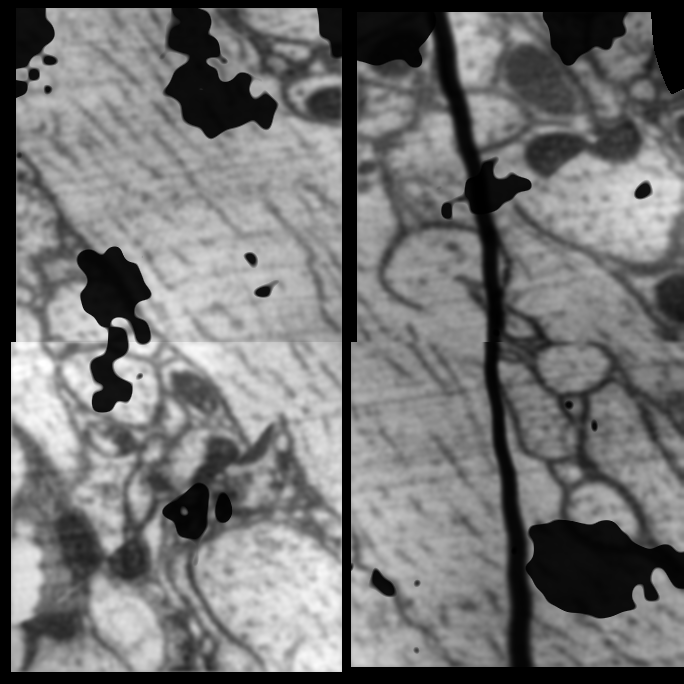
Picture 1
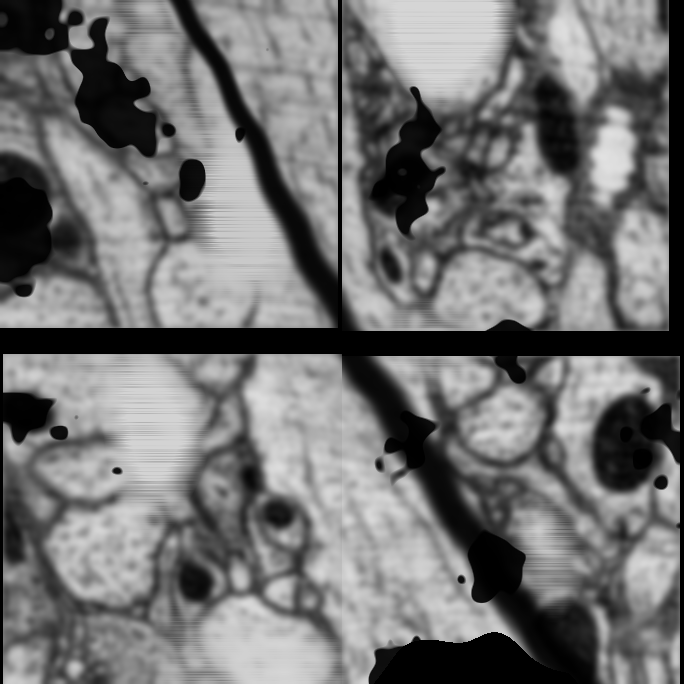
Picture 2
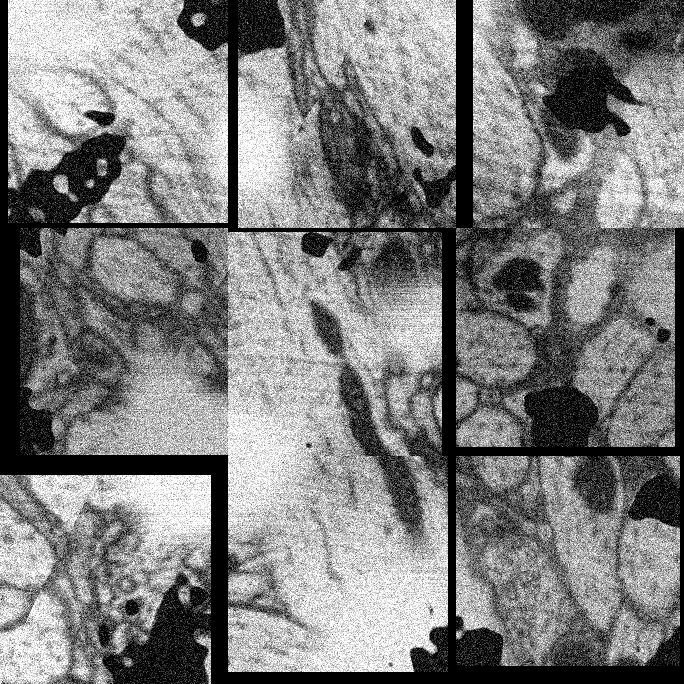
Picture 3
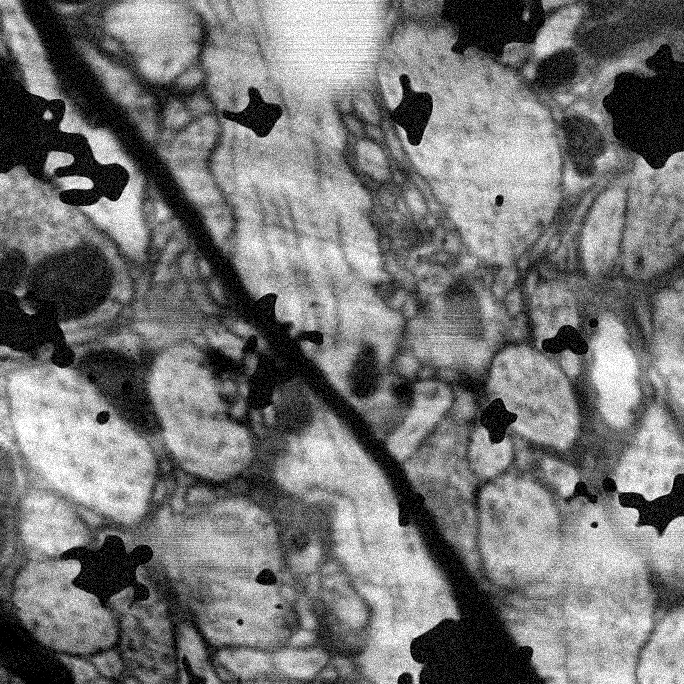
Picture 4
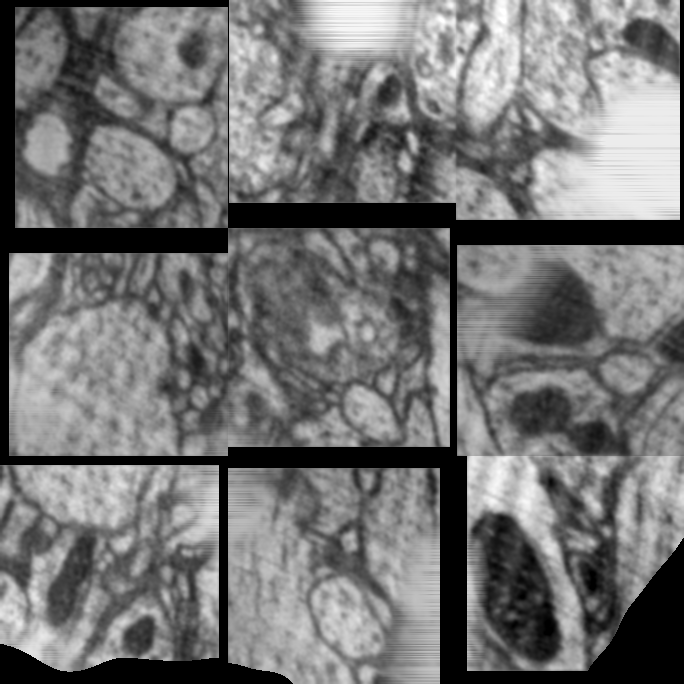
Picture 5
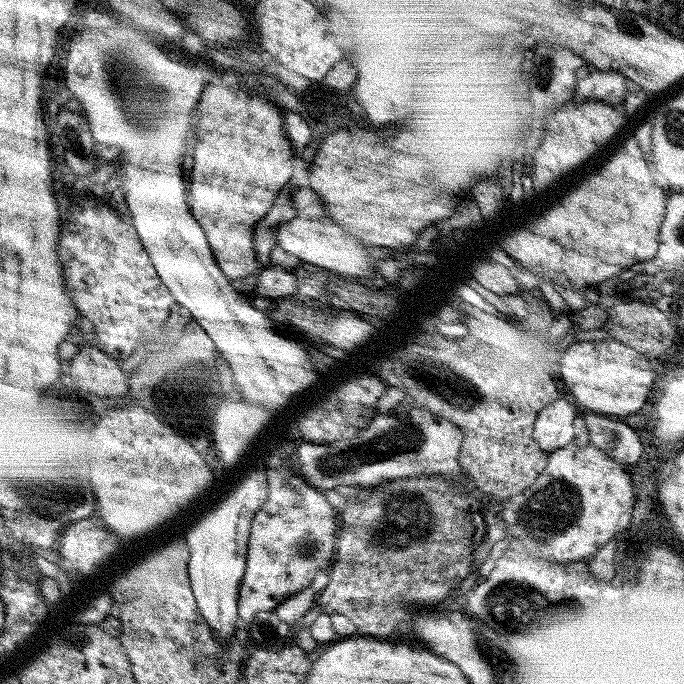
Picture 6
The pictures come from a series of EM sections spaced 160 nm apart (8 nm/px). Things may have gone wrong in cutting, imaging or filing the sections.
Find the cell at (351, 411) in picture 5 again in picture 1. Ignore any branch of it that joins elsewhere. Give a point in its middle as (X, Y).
(571, 367)

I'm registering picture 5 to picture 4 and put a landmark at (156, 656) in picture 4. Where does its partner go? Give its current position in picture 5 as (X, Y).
(543, 37)

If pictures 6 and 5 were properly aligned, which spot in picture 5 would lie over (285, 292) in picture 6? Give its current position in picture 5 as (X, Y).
(383, 354)

